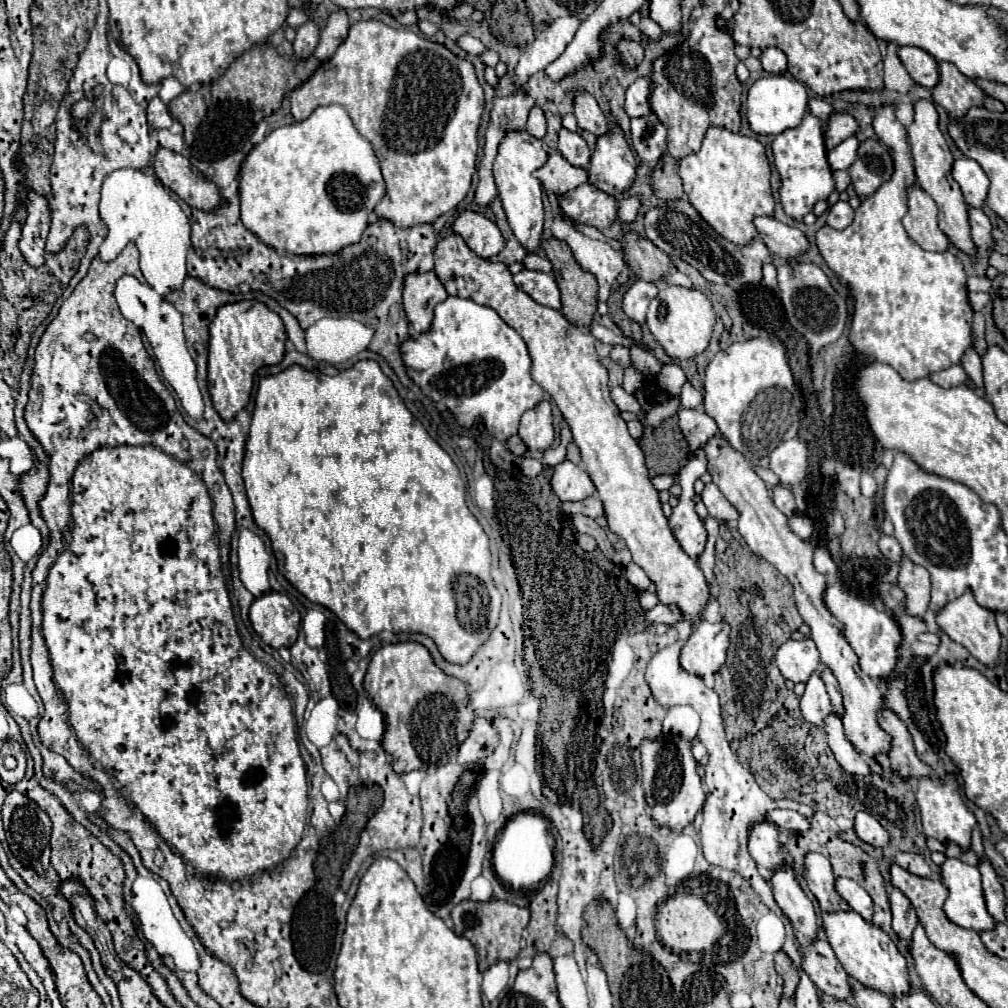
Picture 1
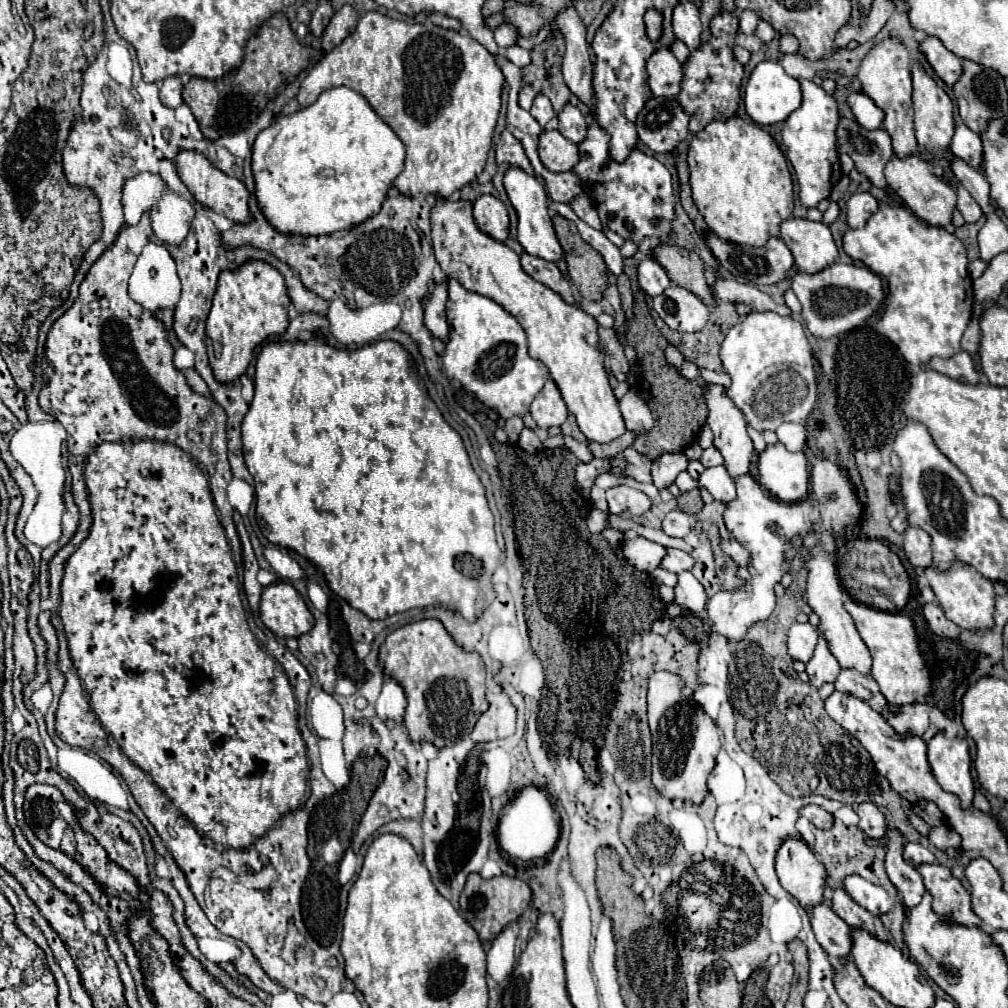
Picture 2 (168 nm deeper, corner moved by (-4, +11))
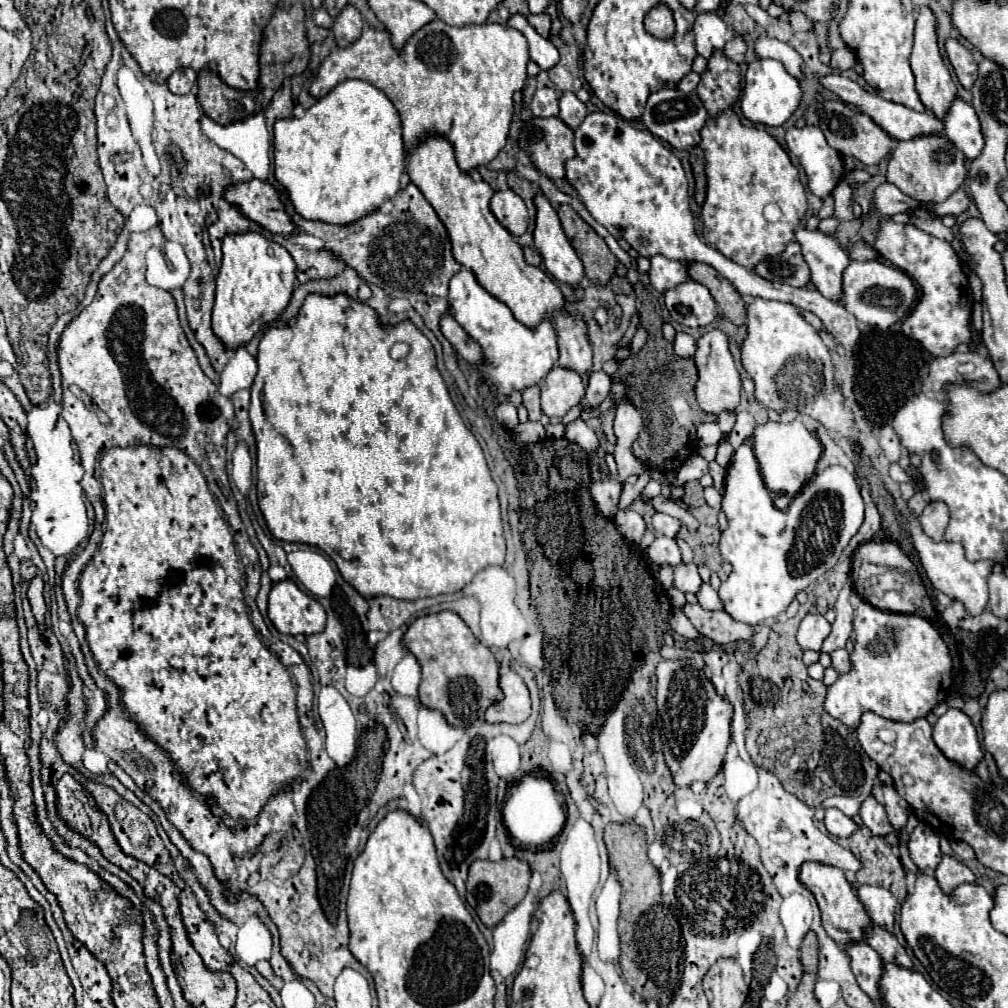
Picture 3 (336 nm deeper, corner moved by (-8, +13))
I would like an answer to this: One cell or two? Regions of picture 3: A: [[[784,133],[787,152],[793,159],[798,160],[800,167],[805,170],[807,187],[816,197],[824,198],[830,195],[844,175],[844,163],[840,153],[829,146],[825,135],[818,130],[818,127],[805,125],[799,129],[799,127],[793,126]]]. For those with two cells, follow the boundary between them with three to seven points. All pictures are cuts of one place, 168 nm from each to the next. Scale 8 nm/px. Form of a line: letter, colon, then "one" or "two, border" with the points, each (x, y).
A: one

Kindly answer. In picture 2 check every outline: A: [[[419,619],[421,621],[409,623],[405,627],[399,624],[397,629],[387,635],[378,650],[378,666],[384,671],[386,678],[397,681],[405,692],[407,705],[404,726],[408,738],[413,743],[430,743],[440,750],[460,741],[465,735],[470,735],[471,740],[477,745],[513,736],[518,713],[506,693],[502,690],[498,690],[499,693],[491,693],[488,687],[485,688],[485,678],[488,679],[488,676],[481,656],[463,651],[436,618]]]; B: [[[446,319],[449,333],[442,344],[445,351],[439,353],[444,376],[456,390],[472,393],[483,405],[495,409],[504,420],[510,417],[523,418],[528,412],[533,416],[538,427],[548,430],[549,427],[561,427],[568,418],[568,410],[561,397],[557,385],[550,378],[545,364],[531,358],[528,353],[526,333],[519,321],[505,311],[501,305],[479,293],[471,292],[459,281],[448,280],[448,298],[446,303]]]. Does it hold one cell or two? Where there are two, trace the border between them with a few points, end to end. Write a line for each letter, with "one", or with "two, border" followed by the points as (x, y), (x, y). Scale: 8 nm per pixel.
A: two, border (487, 689), (485, 699), (488, 706), (476, 720), (470, 734)
B: two, border (550, 378), (534, 395), (530, 402), (530, 411)

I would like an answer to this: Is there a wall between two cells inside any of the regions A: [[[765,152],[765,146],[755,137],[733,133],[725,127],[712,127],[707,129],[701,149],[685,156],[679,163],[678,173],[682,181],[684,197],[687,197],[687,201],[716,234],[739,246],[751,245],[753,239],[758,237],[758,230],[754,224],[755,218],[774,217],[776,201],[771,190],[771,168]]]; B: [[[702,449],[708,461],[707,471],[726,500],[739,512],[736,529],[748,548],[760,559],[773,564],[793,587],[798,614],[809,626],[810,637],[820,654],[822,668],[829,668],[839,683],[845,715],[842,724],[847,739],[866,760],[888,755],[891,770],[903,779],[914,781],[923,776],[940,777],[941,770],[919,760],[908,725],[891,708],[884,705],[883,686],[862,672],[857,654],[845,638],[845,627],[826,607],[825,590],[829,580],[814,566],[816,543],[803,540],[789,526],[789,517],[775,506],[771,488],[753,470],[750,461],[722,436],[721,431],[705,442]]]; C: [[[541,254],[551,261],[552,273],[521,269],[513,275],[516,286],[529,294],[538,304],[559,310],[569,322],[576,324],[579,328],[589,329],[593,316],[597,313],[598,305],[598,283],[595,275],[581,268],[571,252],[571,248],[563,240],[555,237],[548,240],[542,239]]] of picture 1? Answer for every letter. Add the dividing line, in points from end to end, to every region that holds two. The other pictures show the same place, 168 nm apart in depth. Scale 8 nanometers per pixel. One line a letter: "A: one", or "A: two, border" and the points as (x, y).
A: one
B: two, border (883, 706), (877, 711), (877, 722), (890, 737), (888, 754)
C: two, border (553, 272), (560, 293), (561, 310)

